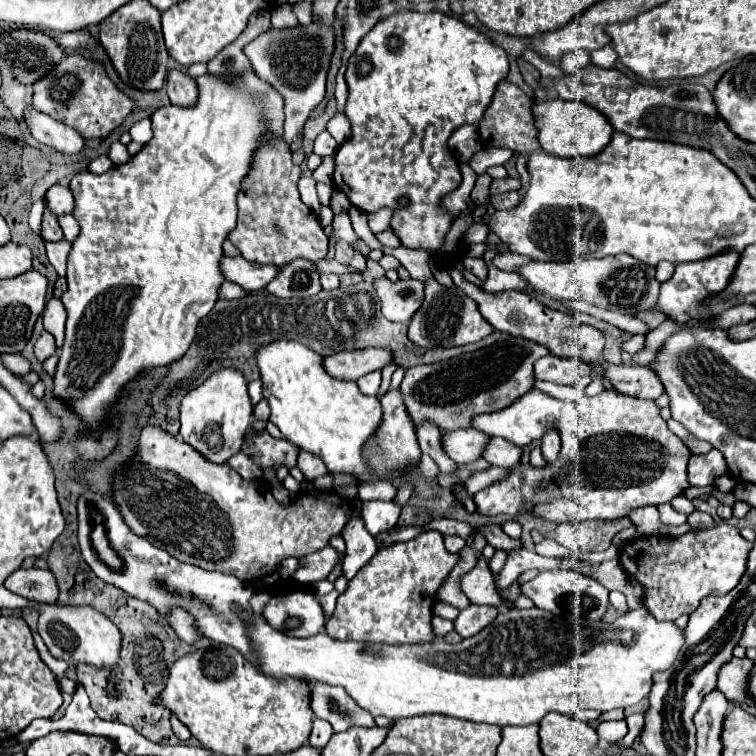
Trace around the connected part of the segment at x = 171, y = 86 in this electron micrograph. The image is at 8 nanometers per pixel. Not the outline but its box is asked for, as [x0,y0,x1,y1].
[166,69,198,107]

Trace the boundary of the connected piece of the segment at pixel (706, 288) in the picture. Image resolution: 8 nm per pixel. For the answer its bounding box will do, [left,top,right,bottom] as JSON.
[658,249,740,323]

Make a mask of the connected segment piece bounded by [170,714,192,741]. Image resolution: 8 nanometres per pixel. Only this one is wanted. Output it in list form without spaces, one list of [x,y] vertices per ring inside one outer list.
[[[171,715],[170,722],[172,730],[180,740],[186,741],[192,736],[189,729],[181,723],[175,715]]]

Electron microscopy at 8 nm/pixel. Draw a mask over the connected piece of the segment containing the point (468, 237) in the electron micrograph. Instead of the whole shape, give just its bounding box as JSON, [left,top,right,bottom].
[464,223,486,243]

